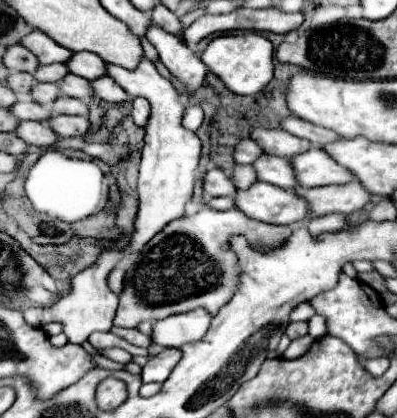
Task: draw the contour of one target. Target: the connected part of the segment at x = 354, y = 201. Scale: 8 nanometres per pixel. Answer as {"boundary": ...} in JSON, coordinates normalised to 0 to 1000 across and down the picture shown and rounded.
{"boundary":[[[897,431],[866,445],[811,445],[811,450],[751,445],[741,459],[781,483],[781,517],[816,517],[831,507],[882,512],[917,498],[937,474],[937,459],[917,455],[917,445],[907,445],[907,435]]]}

